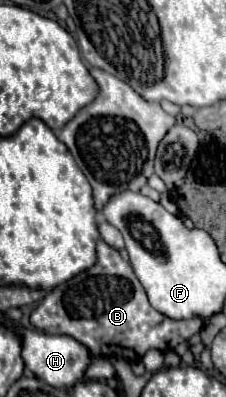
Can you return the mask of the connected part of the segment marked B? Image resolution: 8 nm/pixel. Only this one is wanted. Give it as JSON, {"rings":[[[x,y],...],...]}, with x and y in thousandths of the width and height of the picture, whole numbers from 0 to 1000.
{"rings":[[[456,605],[429,615],[429,660],[305,710],[226,730],[137,791],[137,816],[217,841],[296,841],[385,872],[412,897],[527,897],[597,912],[650,882],[748,887],[836,856],[898,821],[889,801],[765,806],[695,786],[580,680],[580,665]]]}

